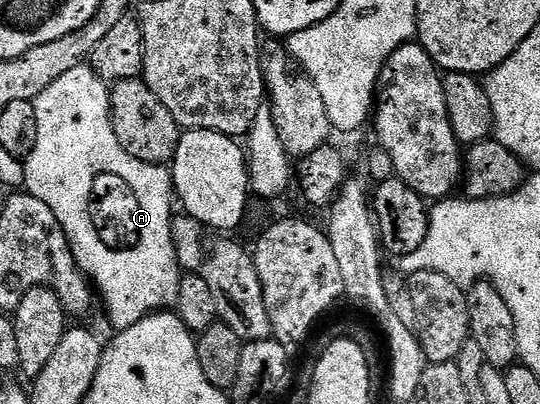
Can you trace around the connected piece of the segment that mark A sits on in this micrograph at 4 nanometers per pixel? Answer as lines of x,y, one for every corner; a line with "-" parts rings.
87,63
79,64
74,70
62,74
62,78
58,78
58,82
50,82
50,86
46,86
46,90
42,90
42,94
34,102
38,114
38,142
34,142
34,150
28,155
28,159
23,161
22,168
24,168
23,187
34,198
38,198
38,202
46,202
46,206
50,206
50,210
54,210
54,216
58,218
58,222
70,242
70,250
74,254
78,266
88,277
93,289
98,293
99,299
100,296
104,299
104,308
108,311
108,320
113,324
113,329
119,330
134,326
142,318
151,316
153,312
171,309
178,298
182,269
174,254
174,238
170,234
174,215
172,173
167,167
142,162
138,158
130,158
130,154
126,154
126,150
122,150
122,142
118,142
112,129
109,91
109,85

